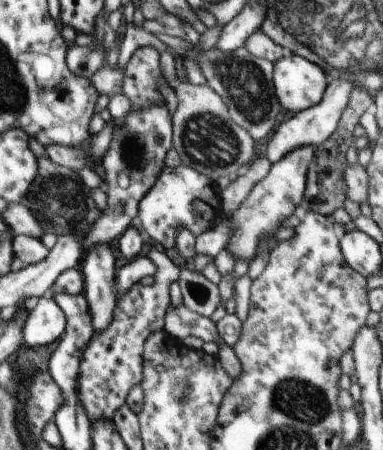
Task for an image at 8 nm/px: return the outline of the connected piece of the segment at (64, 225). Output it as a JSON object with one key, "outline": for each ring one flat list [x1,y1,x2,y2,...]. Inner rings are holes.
{"outline":[[46,155,39,157,37,176,23,204,39,220,39,224,43,226,43,234,55,234,57,237,88,233,102,214,91,197,91,188,83,184,79,174,53,162]]}

